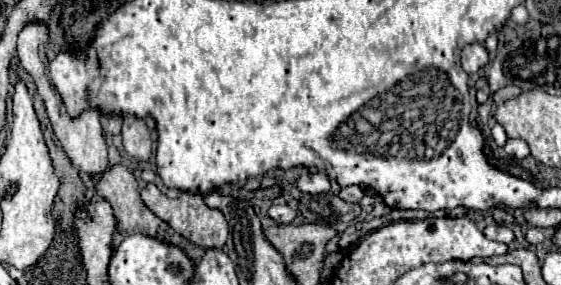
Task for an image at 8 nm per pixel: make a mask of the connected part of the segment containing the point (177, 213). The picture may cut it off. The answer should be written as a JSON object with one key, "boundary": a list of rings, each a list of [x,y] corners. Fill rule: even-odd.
{"boundary":[[[148,184],[142,192],[142,202],[158,216],[162,218],[164,222],[168,222],[174,232],[182,234],[188,242],[200,246],[200,248],[222,248],[226,238],[228,238],[228,222],[224,218],[224,214],[220,210],[214,210],[214,208],[208,208],[204,202],[202,202],[202,196],[196,196],[196,194],[188,194],[188,192],[182,192],[180,198],[172,200],[168,196],[164,196],[154,184]]]}

